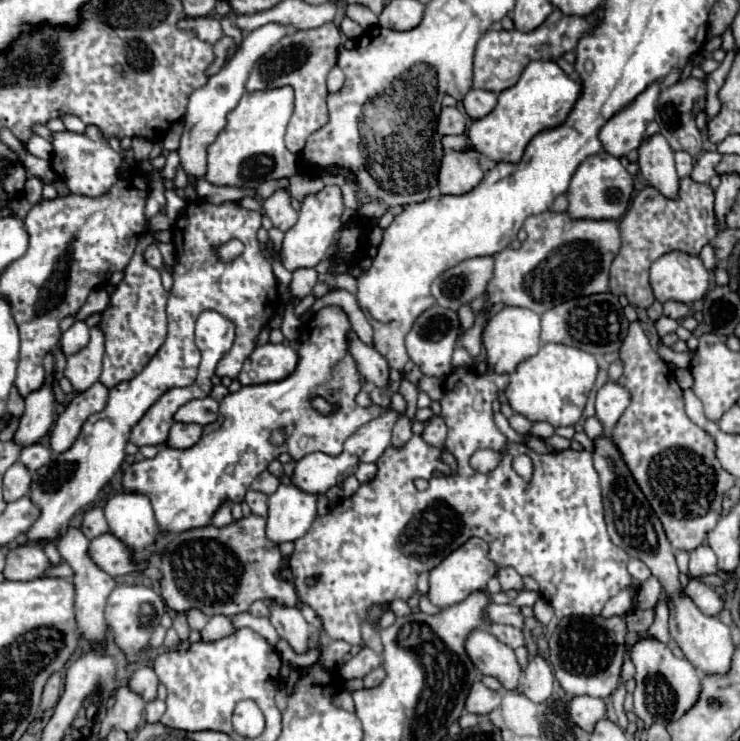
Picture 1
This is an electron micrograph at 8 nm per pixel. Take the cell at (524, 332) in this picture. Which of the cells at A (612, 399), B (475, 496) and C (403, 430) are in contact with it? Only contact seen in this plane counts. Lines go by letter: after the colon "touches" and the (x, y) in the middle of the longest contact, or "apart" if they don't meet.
A: apart
B: touches (498, 373)
C: apart

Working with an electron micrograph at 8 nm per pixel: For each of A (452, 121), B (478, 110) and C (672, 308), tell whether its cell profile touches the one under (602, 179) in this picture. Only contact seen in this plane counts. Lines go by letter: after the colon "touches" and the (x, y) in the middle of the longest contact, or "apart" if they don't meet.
A: apart
B: apart
C: apart

